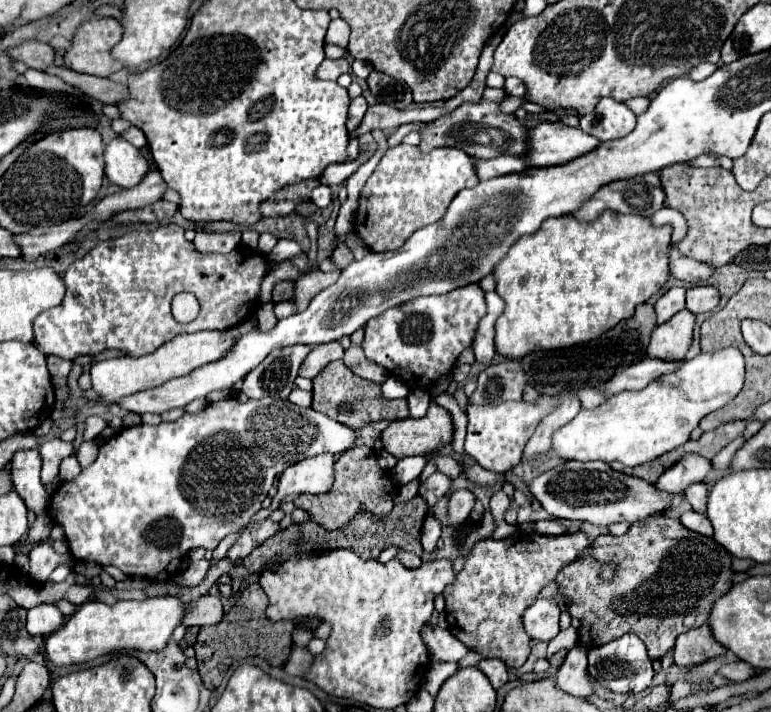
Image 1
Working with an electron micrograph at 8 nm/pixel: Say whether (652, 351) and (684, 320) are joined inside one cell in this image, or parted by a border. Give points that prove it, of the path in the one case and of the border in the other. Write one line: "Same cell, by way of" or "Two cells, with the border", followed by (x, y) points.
Same cell, by way of (663, 345)

